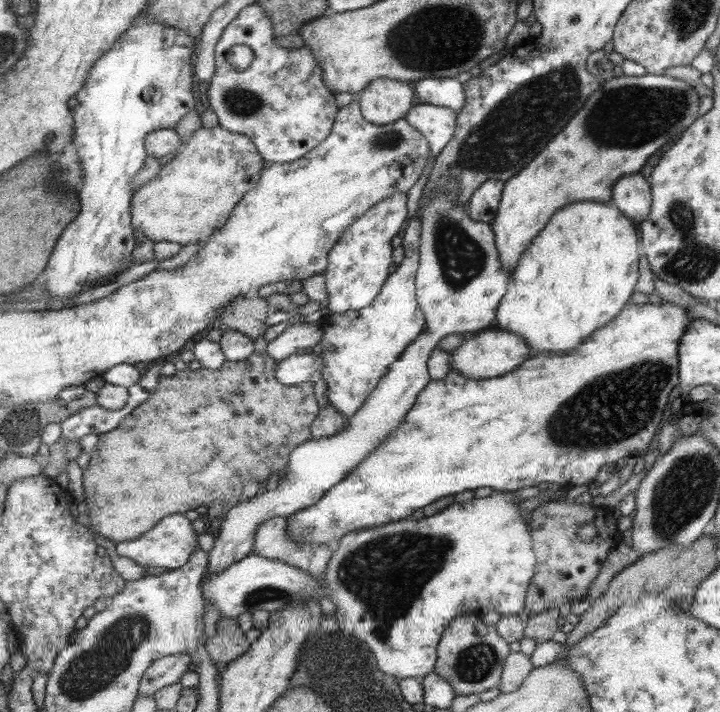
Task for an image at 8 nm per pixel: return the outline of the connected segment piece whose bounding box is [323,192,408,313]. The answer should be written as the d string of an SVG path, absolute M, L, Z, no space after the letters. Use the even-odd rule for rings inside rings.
M397 192L377 203L357 219L344 234L337 239L336 246L328 252L328 264L324 270L327 309L331 313L341 313L368 307L378 295L392 264L391 238L399 233L407 218L408 196Z

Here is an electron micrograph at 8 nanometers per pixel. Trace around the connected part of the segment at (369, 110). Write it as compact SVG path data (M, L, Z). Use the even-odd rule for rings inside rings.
M377 78L361 91L361 115L374 125L384 125L403 119L413 102L413 90L407 82Z

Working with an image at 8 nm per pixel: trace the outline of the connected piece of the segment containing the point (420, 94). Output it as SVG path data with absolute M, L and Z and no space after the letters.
M455 77L424 79L413 83L416 88L417 98L421 103L443 106L457 112L466 102L466 97L461 88L462 85Z

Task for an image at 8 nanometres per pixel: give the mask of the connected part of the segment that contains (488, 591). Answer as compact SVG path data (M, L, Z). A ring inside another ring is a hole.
M493 491L487 498L479 498L469 500L469 502L463 502L463 504L451 504L447 506L445 510L441 510L439 514L433 514L429 518L421 518L421 520L401 520L401 522L395 522L395 524L385 524L383 528L371 528L369 530L354 531L339 539L339 548L332 552L332 556L328 561L327 567L324 569L325 575L323 575L323 581L315 579L313 575L309 575L307 571L301 571L294 568L292 565L284 564L277 560L268 560L267 558L258 556L253 552L250 552L248 556L245 556L240 562L231 564L229 569L223 572L217 572L213 576L205 576L204 583L200 585L201 592L205 597L205 603L207 605L215 605L219 609L221 616L225 618L236 619L238 614L248 612L251 614L254 610L267 610L268 613L276 611L284 611L289 606L295 606L295 604L301 604L301 602L309 602L309 600L320 601L321 598L329 598L335 605L335 618L337 619L337 625L351 637L355 637L361 642L365 643L365 646L369 648L377 668L380 672L384 672L387 675L394 676L396 679L402 678L415 678L421 679L429 673L433 673L433 668L436 664L436 646L440 642L441 634L445 631L445 628L451 621L457 618L457 616L467 615L476 616L486 611L495 610L495 612L503 612L505 616L509 614L521 614L524 616L524 604L527 600L528 586L532 582L532 576L535 574L534 568L536 567L534 558L534 552L532 551L532 538L530 536L530 530L525 520L518 514L517 505L512 501L511 493Z

